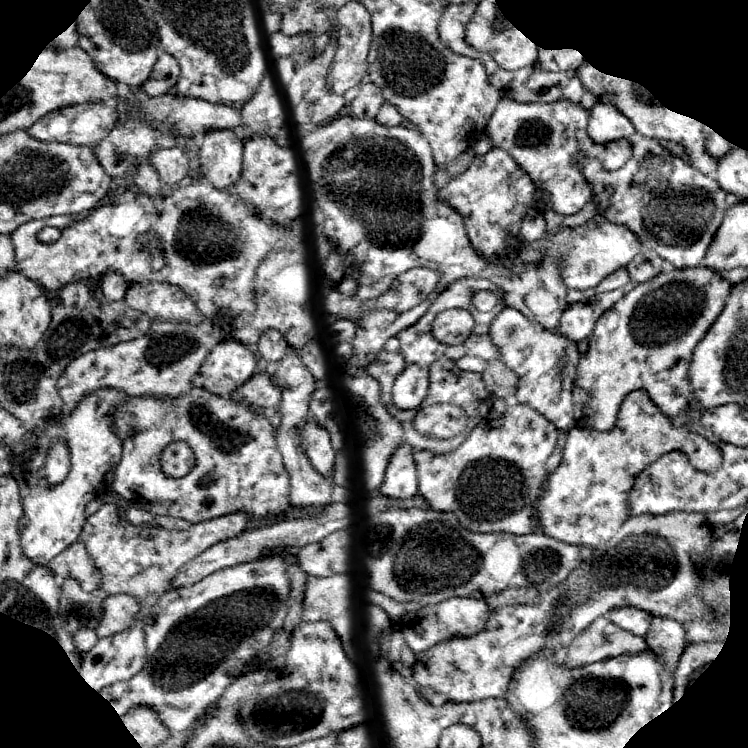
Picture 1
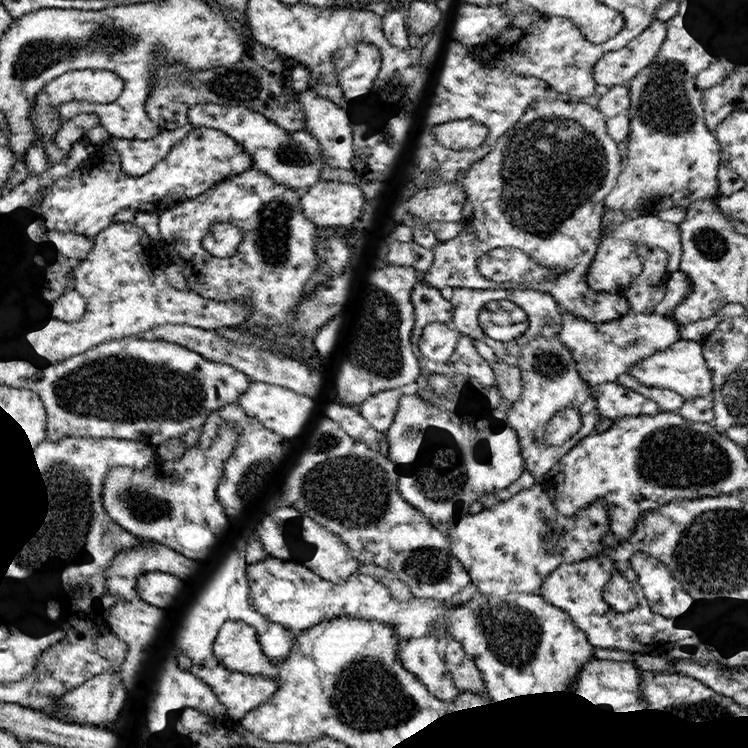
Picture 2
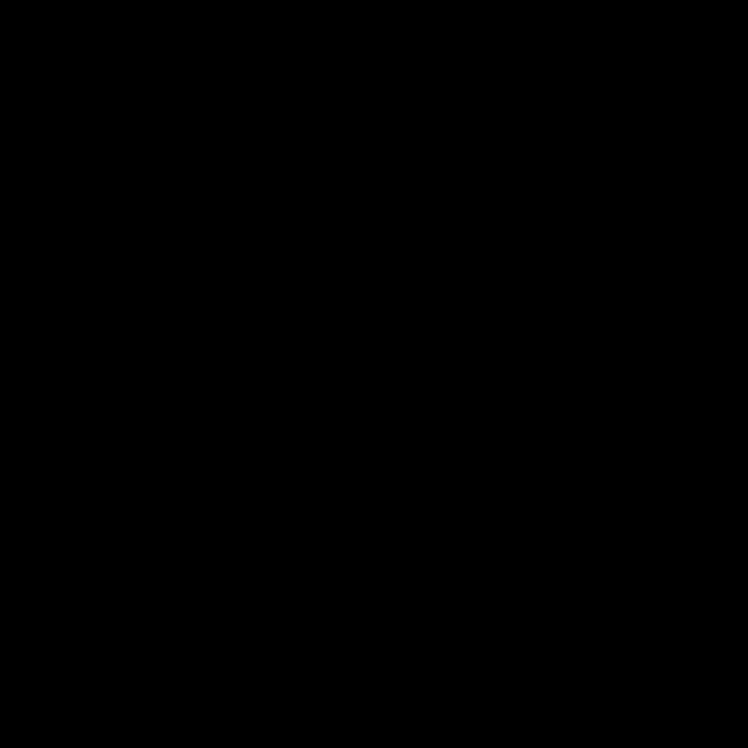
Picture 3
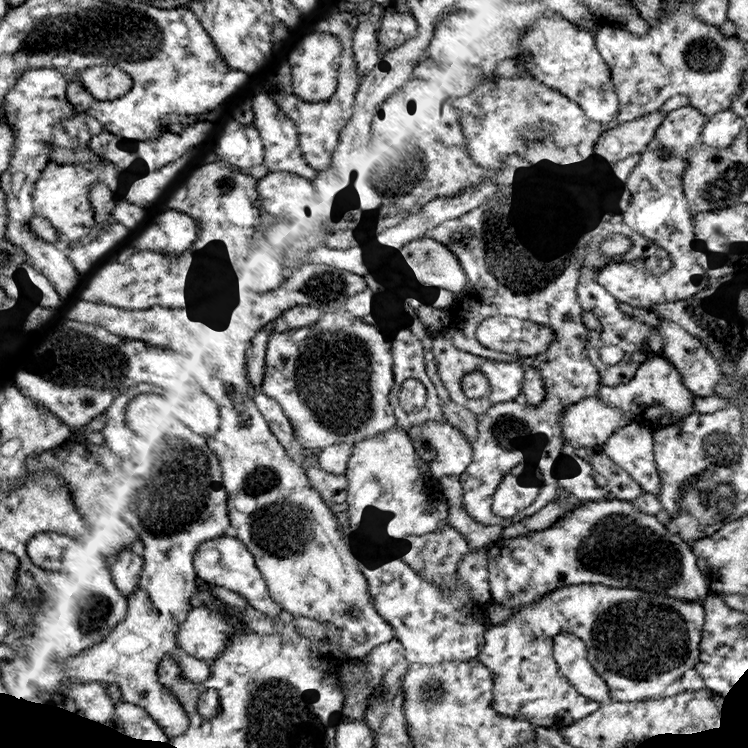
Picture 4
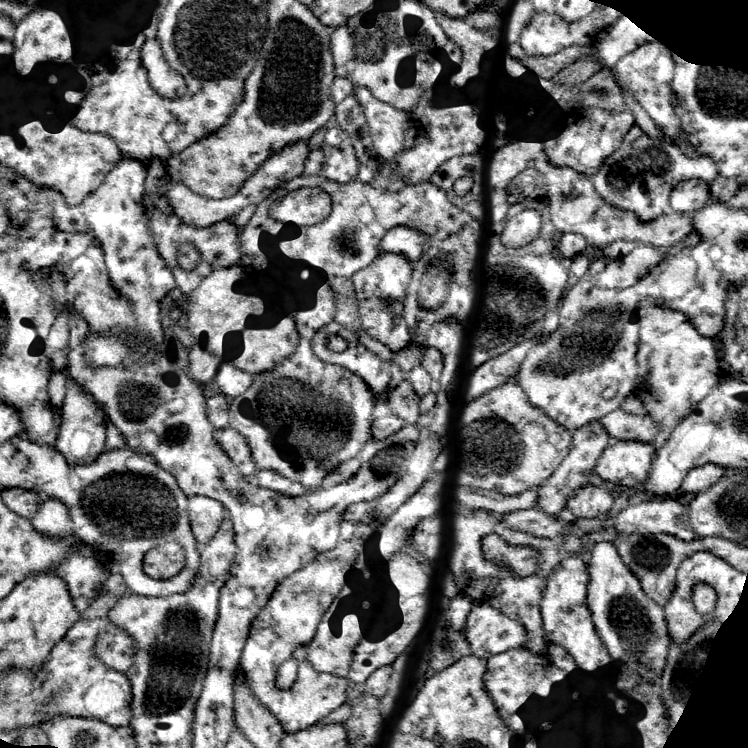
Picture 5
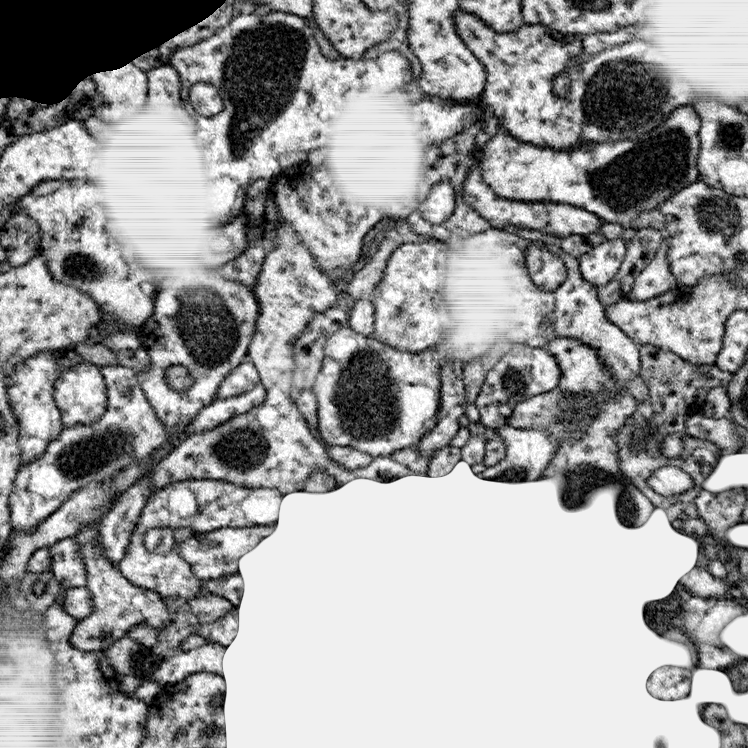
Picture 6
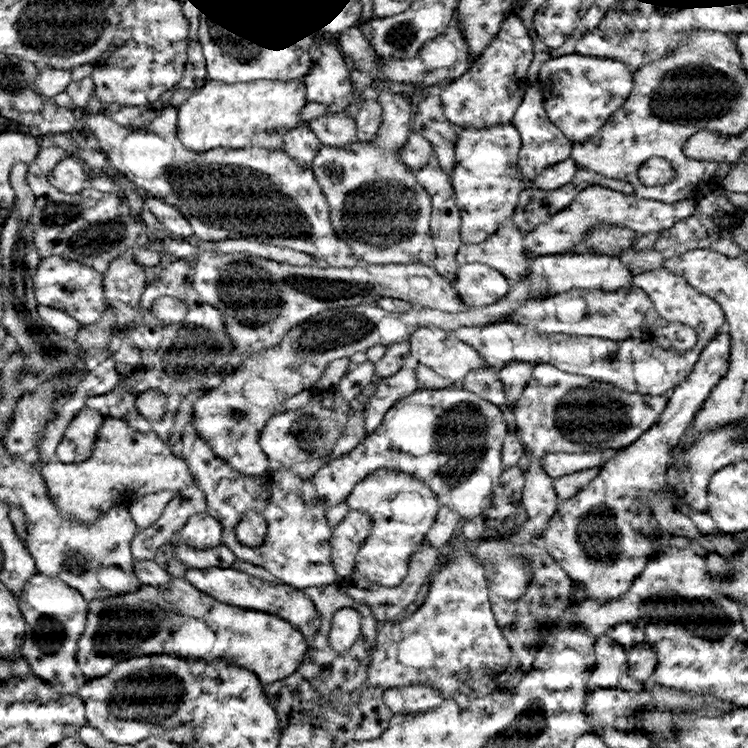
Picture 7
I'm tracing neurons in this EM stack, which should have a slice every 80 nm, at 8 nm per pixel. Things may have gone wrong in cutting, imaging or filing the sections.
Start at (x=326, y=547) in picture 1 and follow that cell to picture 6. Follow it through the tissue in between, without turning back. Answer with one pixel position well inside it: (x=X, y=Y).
(x=240, y=379)

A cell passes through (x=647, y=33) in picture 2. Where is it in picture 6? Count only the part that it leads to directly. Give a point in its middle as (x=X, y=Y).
(x=697, y=580)

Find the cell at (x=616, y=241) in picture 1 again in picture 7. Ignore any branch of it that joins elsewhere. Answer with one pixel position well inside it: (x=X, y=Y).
(x=146, y=511)

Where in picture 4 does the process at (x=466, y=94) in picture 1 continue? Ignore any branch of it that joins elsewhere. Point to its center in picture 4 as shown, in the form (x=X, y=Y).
(x=656, y=210)

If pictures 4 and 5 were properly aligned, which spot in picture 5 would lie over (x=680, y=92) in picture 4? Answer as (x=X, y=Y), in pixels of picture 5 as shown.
(x=700, y=246)

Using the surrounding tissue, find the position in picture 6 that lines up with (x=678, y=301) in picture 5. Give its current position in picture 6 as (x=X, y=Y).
(x=703, y=642)

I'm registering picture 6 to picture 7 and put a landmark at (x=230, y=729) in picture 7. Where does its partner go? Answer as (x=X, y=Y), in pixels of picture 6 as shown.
(x=536, y=76)

